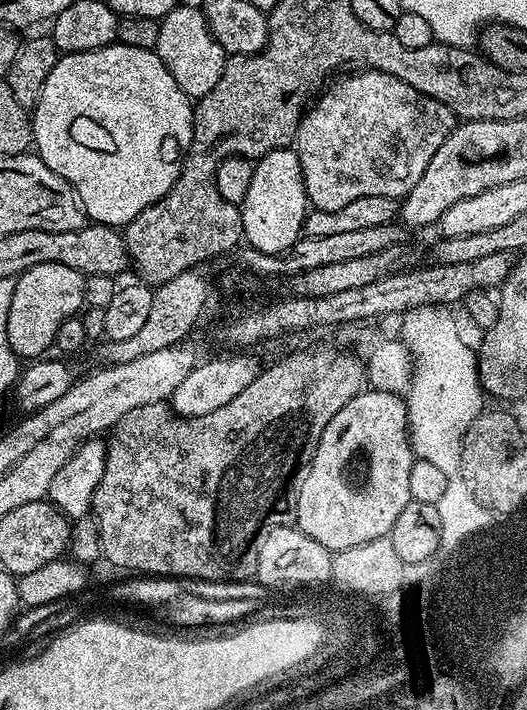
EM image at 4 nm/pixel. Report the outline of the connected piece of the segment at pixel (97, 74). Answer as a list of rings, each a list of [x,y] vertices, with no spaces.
[[[122,43],[107,44],[98,50],[86,50],[85,52],[66,52],[57,59],[54,70],[46,74],[46,82],[42,86],[42,94],[38,98],[36,107],[31,109],[32,119],[32,143],[35,155],[40,157],[54,174],[66,178],[76,188],[78,198],[84,207],[84,215],[93,224],[106,224],[111,228],[120,230],[125,224],[129,224],[146,206],[158,202],[174,186],[178,174],[184,165],[184,158],[188,154],[188,147],[192,141],[192,114],[194,111],[193,101],[174,82],[174,74],[166,70],[162,58],[151,48],[139,48],[138,46],[126,46]]]

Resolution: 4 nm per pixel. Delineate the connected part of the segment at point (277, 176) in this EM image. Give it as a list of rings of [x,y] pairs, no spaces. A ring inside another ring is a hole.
[[[295,147],[267,152],[255,161],[250,190],[246,190],[246,198],[239,205],[239,210],[247,247],[257,248],[266,254],[278,254],[294,246],[304,231],[304,218],[310,211],[302,166]]]

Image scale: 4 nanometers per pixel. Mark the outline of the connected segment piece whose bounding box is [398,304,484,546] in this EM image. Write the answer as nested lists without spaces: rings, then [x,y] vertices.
[[[449,305],[414,307],[401,315],[401,343],[413,356],[411,382],[406,390],[408,436],[413,457],[433,463],[450,481],[436,508],[441,515],[442,538],[446,546],[456,544],[464,534],[484,522],[484,512],[470,502],[468,492],[454,480],[459,473],[461,444],[470,423],[483,411],[483,387],[479,377],[477,351],[466,344]]]

